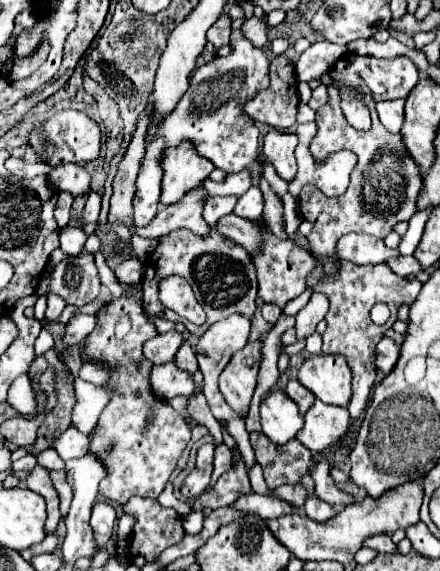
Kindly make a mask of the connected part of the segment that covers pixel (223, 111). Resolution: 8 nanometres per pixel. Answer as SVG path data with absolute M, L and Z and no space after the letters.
M232 31L232 53L224 59L212 59L210 63L198 67L190 77L190 87L178 101L176 109L168 113L160 125L156 127L146 153L140 161L140 171L136 179L136 193L134 193L134 223L144 227L152 221L158 211L158 197L160 197L160 181L162 181L162 155L166 149L180 145L182 141L190 141L194 149L210 159L218 169L226 173L242 171L250 163L260 163L264 169L264 177L268 179L272 191L284 203L284 221L286 221L286 235L290 239L296 237L298 225L302 223L298 199L290 195L288 183L282 181L272 165L262 159L260 147L260 129L256 123L244 113L244 105L260 93L260 89L268 87L268 59L262 49L256 49L248 39L242 37L242 31Z

